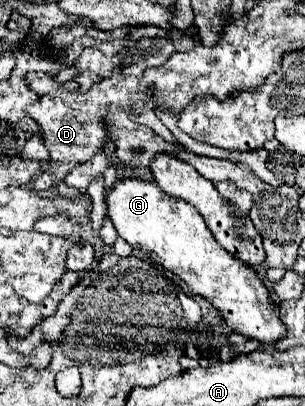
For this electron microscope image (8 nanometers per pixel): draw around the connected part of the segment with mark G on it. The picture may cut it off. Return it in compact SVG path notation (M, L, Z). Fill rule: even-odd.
M136 178L116 182L106 198L106 204L108 218L118 234L132 248L140 246L150 260L180 276L194 294L208 300L232 332L244 334L268 346L286 336L286 324L278 314L278 306L272 302L270 292L258 278L256 270L230 256L230 252L216 242L204 218L192 204L168 196L152 182Z

